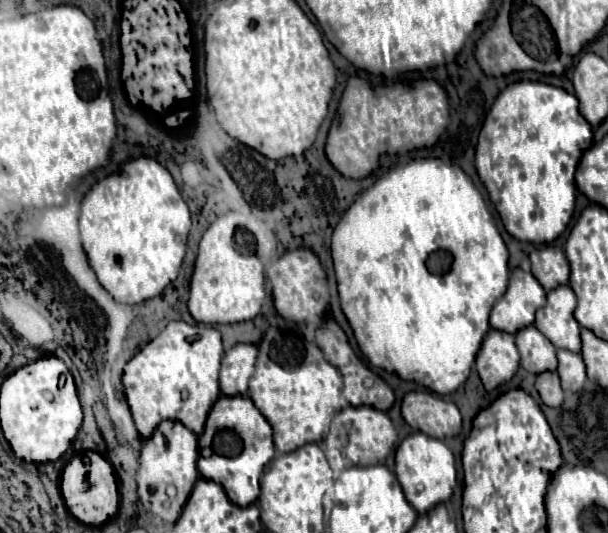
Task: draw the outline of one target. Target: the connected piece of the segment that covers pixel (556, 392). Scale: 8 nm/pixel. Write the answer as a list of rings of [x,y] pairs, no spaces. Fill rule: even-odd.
[[[555,371],[539,373],[537,381],[535,381],[535,389],[539,391],[539,395],[547,407],[559,407],[563,403],[563,389],[561,389],[559,375]]]

